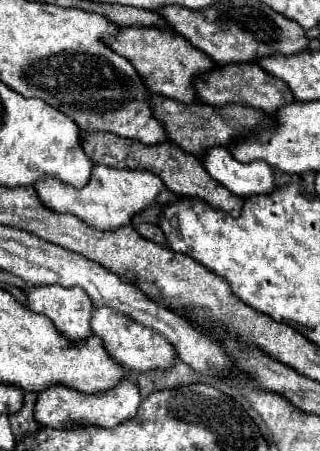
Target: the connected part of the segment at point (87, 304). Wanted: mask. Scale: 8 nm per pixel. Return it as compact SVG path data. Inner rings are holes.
M34 286L26 300L32 312L48 316L54 326L72 342L92 336L90 316L92 300L82 288L64 286Z

